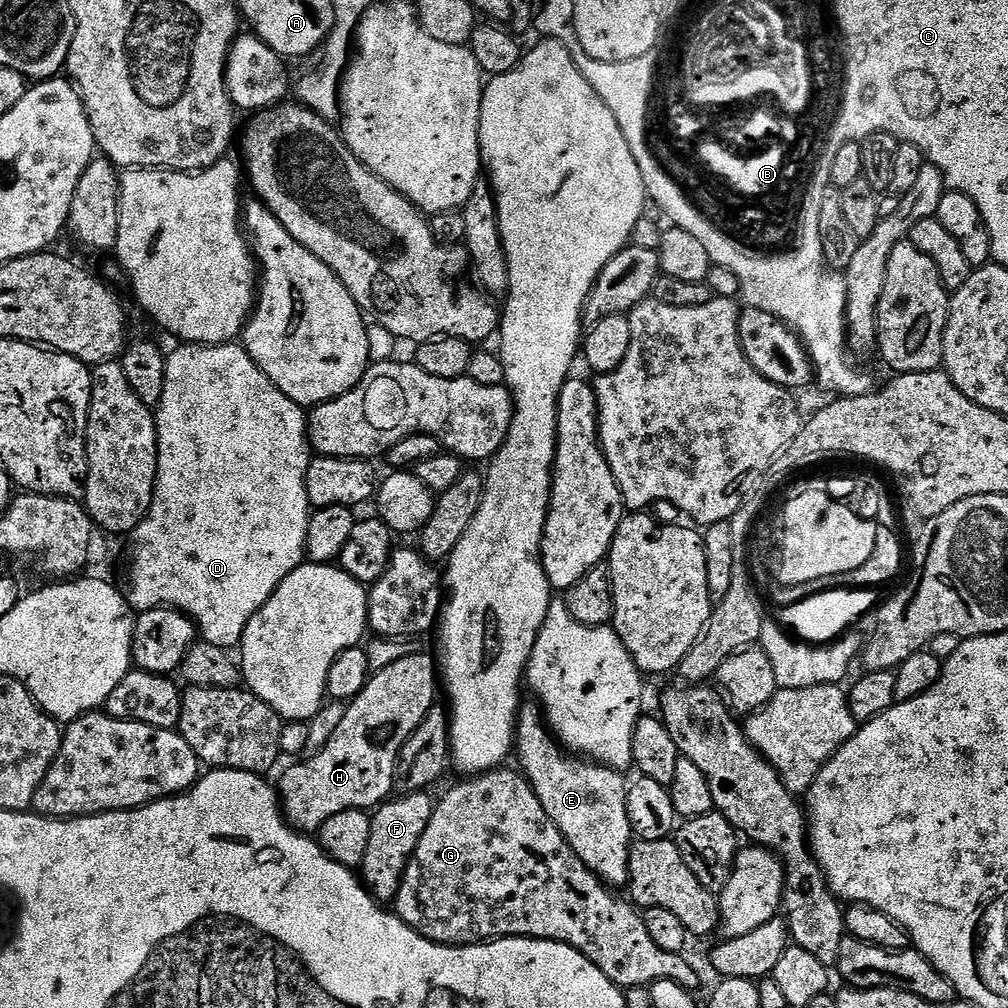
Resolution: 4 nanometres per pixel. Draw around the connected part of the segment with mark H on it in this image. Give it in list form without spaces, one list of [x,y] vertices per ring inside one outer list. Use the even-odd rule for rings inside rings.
[[[420,650],[373,671],[368,685],[348,704],[346,718],[323,750],[304,758],[308,760],[289,763],[292,765],[281,774],[278,795],[288,823],[305,834],[316,834],[326,818],[334,818],[342,810],[372,810],[389,799],[402,746],[437,703],[436,688],[438,692],[437,661]]]

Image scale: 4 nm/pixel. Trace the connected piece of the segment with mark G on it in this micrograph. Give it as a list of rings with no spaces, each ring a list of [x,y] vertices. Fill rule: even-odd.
[[[501,766],[492,769],[491,772],[482,772],[477,776],[461,779],[461,784],[454,785],[441,800],[435,801],[430,826],[426,826],[426,834],[422,834],[422,842],[418,842],[414,854],[408,857],[408,865],[394,901],[396,915],[410,927],[421,932],[423,936],[433,940],[435,944],[455,944],[457,946],[479,944],[489,940],[498,940],[505,936],[526,936],[533,940],[557,940],[559,944],[569,944],[574,950],[581,952],[587,960],[594,962],[594,966],[598,966],[598,970],[602,970],[602,974],[606,974],[606,978],[610,978],[610,982],[621,990],[643,984],[651,986],[655,980],[673,980],[687,988],[699,989],[700,976],[683,960],[685,957],[679,952],[662,950],[662,946],[654,943],[654,938],[650,938],[650,934],[646,930],[646,922],[638,911],[637,905],[627,899],[624,901],[620,896],[615,896],[612,893],[615,891],[599,876],[595,876],[582,862],[582,858],[578,858],[578,854],[574,854],[574,850],[566,842],[562,830],[558,830],[558,826],[550,818],[550,814],[546,814],[546,810],[542,810],[542,802],[538,802],[536,791],[532,789],[532,785],[519,771],[516,772],[511,772],[508,766]]]

